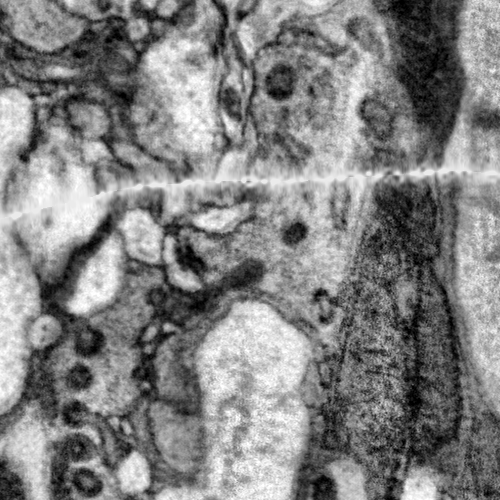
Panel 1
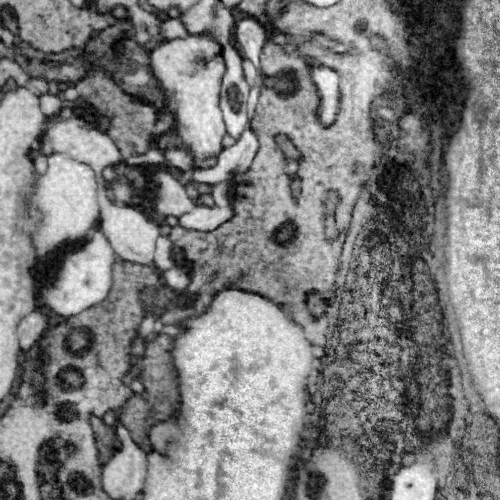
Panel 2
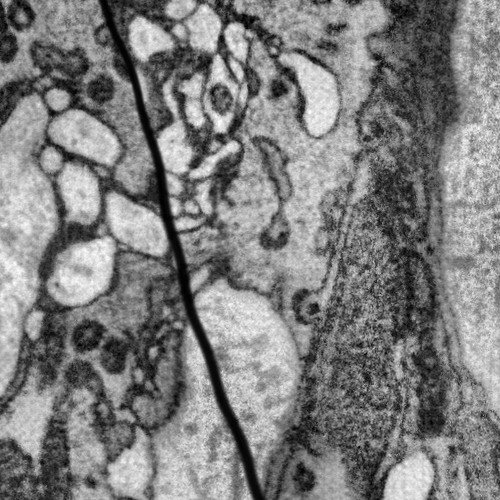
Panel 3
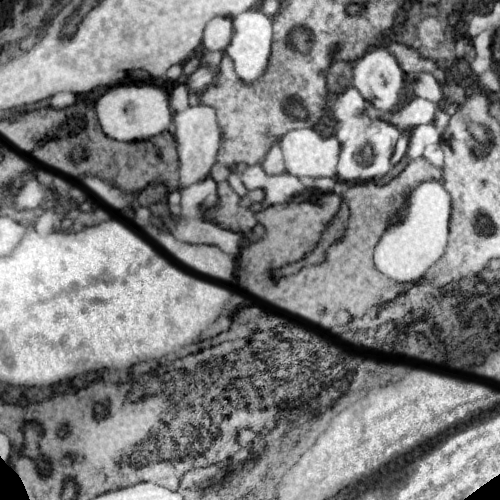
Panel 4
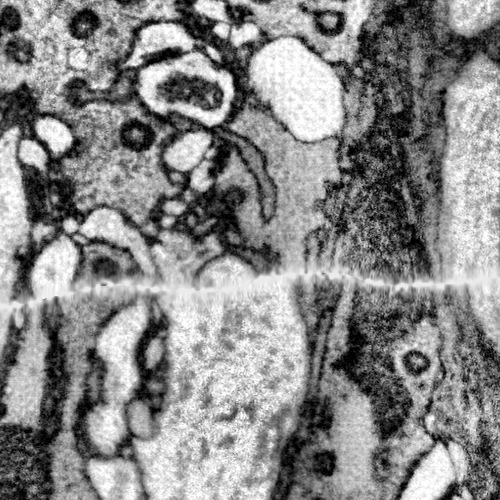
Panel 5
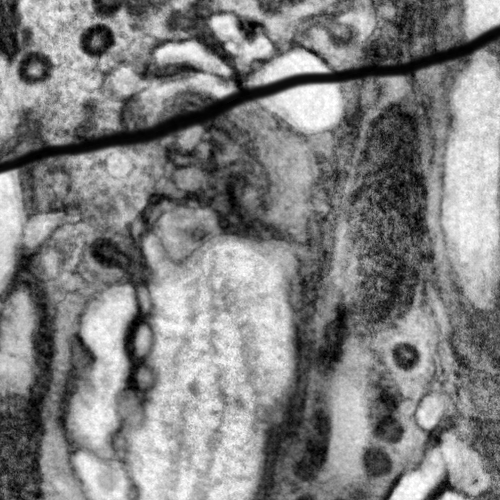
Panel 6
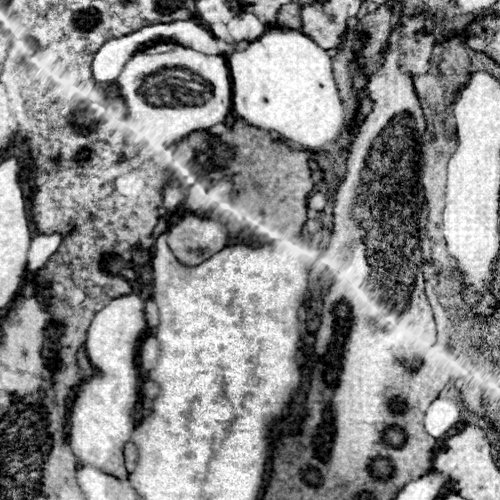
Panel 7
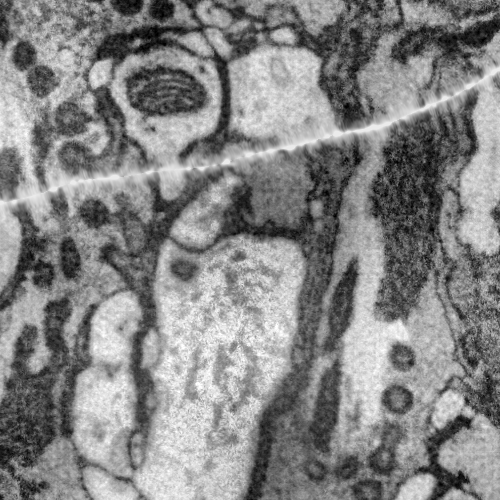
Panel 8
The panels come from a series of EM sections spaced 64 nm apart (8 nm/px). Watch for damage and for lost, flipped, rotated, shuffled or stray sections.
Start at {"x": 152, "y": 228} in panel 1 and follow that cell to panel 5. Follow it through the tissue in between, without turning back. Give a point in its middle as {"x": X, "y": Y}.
{"x": 107, "y": 225}

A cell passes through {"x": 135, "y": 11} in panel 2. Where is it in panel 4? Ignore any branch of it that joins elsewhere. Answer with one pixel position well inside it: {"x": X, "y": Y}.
{"x": 376, "y": 78}

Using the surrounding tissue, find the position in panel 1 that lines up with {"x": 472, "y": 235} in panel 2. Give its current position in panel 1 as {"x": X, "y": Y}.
{"x": 480, "y": 235}

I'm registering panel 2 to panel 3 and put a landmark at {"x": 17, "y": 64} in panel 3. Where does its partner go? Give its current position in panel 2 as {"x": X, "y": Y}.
{"x": 8, "y": 67}

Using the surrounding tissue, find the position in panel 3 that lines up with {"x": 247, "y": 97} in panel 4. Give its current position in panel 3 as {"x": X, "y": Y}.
{"x": 123, "y": 163}

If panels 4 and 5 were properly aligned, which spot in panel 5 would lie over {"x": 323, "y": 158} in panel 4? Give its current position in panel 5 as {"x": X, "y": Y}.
{"x": 197, "y": 134}

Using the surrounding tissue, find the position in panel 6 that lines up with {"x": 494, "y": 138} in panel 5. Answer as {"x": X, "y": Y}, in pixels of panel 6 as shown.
{"x": 496, "y": 123}

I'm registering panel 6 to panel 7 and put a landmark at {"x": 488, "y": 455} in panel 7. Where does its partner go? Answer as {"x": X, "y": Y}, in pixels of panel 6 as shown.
{"x": 483, "y": 449}

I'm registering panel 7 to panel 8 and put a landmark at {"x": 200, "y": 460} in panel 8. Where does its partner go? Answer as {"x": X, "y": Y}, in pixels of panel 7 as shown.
{"x": 198, "y": 465}

